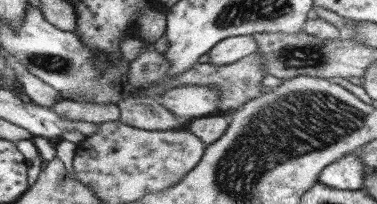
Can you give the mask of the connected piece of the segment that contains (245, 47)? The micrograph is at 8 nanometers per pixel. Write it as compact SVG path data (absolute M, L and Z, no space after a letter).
M252 35L231 36L217 42L208 52L206 63L213 65L227 65L236 62L257 50L257 42Z

